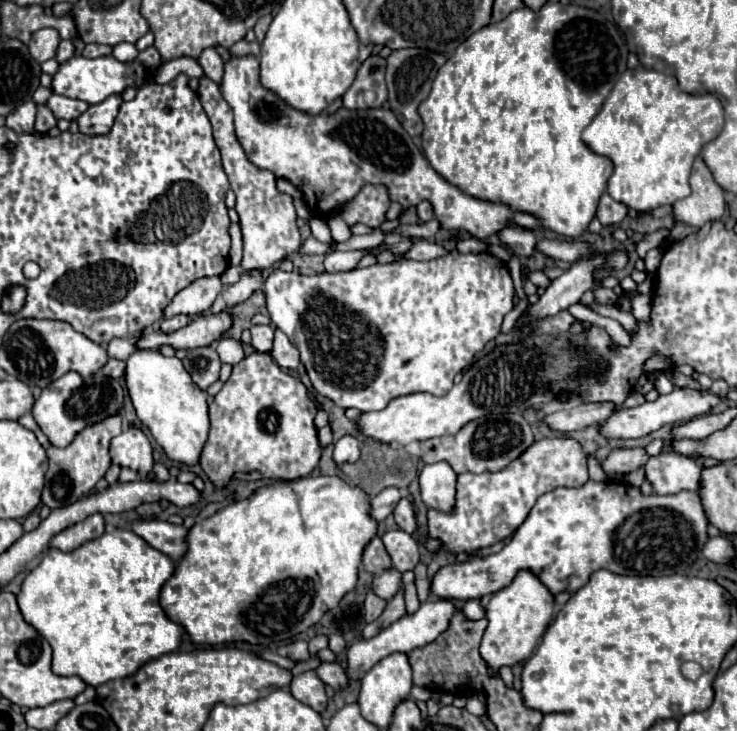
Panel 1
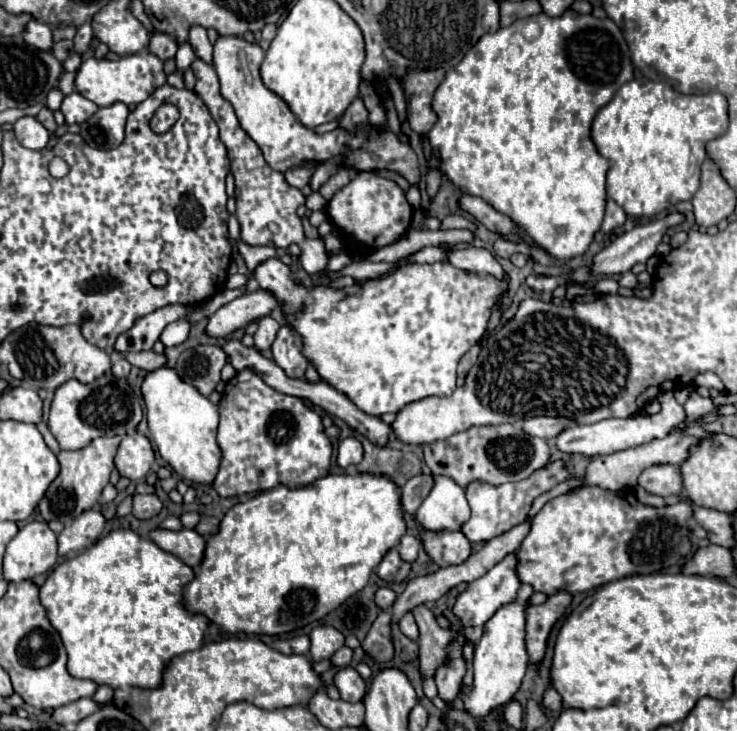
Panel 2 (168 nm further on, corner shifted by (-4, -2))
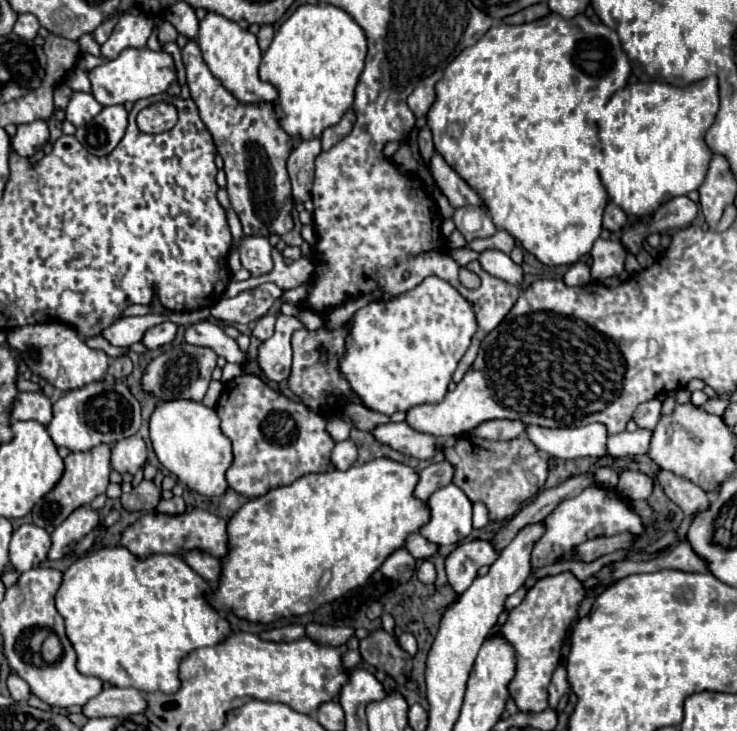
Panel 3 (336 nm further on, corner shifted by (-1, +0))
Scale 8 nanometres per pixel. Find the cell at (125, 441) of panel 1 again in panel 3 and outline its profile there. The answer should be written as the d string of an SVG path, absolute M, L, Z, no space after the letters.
M131 435L113 445L111 467L121 475L123 473L135 475L145 461L147 461L147 445L141 435Z

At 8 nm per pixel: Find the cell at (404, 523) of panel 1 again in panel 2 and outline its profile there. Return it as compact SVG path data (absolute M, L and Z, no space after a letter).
M420 527L420 535L424 541L424 549L426 553L440 565L440 567L448 567L448 565L460 565L464 563L470 553L472 553L472 545L466 539L464 533L458 531L444 531L444 533L432 533L432 531L424 531Z

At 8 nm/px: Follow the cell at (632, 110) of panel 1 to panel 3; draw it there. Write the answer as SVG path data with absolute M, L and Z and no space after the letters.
M715 75L689 87L639 81L619 89L597 119L605 157L599 175L611 201L625 213L643 217L673 197L697 191L711 159L705 133L713 125L717 111L719 91Z

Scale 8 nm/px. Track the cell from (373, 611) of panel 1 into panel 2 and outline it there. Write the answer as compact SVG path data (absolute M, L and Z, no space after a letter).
M380 611L368 637L362 641L362 649L372 657L372 661L378 661L378 663L390 661L394 657L392 615L388 611Z

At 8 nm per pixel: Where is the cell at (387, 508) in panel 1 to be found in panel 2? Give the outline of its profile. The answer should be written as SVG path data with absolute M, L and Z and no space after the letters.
M420 473L412 477L404 487L402 487L402 507L408 515L416 513L418 505L428 497L430 489L434 487L434 475L432 473Z

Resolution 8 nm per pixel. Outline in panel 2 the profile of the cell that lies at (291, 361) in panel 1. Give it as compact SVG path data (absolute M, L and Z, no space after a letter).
M282 325L272 345L272 355L290 379L302 379L308 367L308 359L304 357L302 347L304 343L296 329L292 325Z

